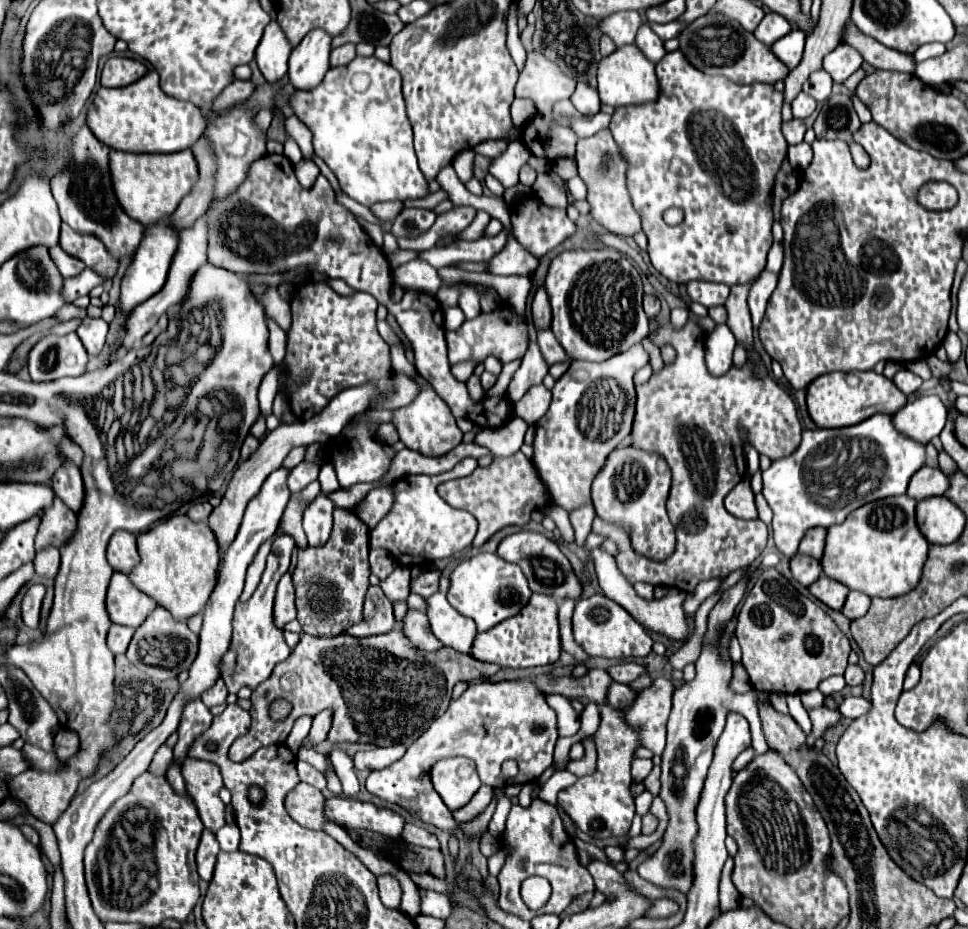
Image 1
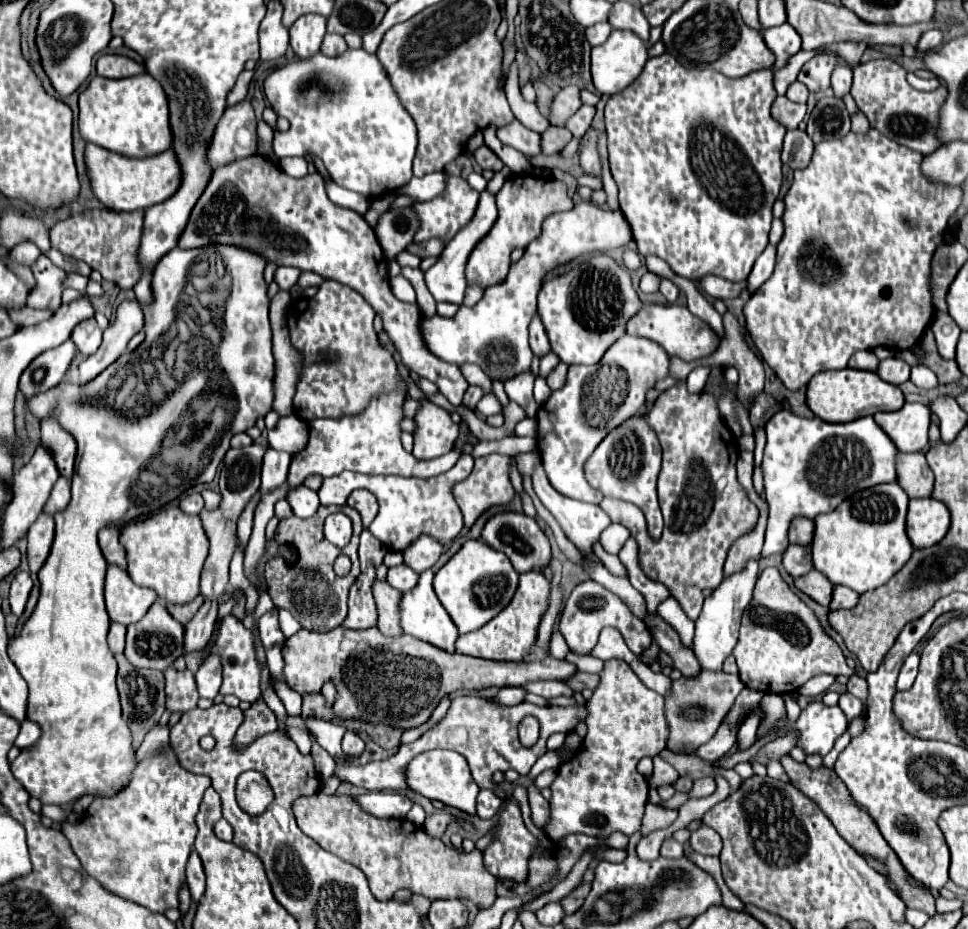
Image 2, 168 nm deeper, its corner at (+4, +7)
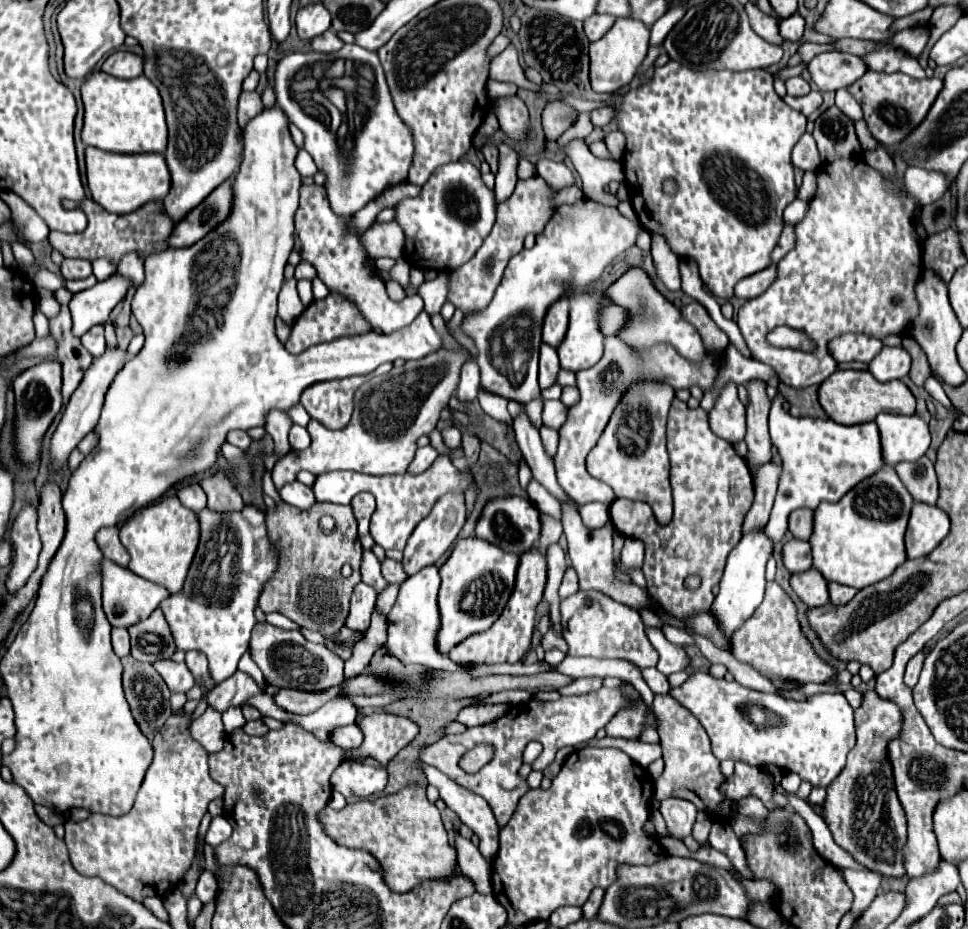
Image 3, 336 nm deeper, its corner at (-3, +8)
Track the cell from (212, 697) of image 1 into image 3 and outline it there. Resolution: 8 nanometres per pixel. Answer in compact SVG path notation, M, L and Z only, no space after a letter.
M255 506L241 512L219 514L211 510L199 512L201 542L189 568L185 588L161 602L161 610L171 626L179 650L201 650L209 660L209 676L213 684L227 680L249 646L255 626L255 606L263 584L277 568L277 554L267 538L265 516Z

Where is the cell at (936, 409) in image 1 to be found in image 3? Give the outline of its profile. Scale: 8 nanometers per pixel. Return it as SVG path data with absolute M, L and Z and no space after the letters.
M879 414L875 418L881 434L881 446L885 454L885 464L895 466L897 462L915 462L919 460L929 444L929 424L917 416L901 416L901 414Z

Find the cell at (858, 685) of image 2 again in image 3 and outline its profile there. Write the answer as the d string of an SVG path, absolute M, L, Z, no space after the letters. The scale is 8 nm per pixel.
M865 690L861 694L863 694L863 702L855 710L857 744L849 752L847 764L845 764L841 776L837 776L837 780L833 780L833 784L829 784L829 788L827 788L827 798L823 802L823 818L829 824L835 842L839 846L843 846L847 852L851 852L857 862L861 862L863 866L867 866L871 870L883 872L887 876L901 878L901 876L905 876L905 870L901 864L901 848L907 840L907 822L905 822L905 812L901 808L901 802L895 794L891 766L885 756L887 742L893 740L901 732L901 712L899 712L897 704L893 704L889 700L881 700L875 690Z

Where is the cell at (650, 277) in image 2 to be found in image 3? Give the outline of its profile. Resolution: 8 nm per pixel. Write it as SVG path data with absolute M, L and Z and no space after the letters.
M661 236L651 238L651 256L657 270L657 278L669 290L681 290L681 274L679 274L679 258L671 252L669 244Z

